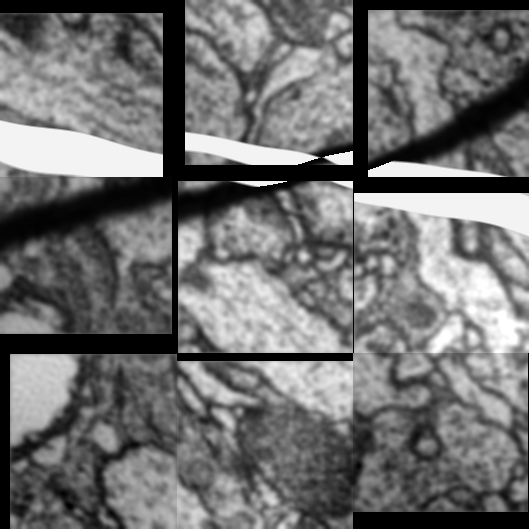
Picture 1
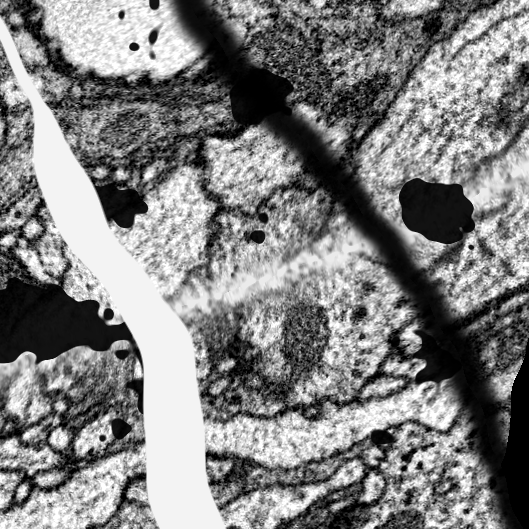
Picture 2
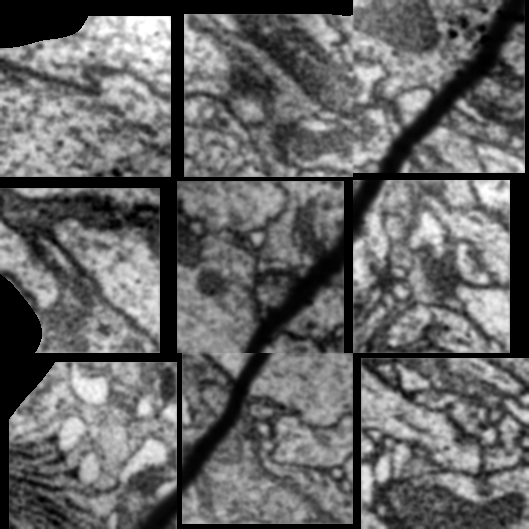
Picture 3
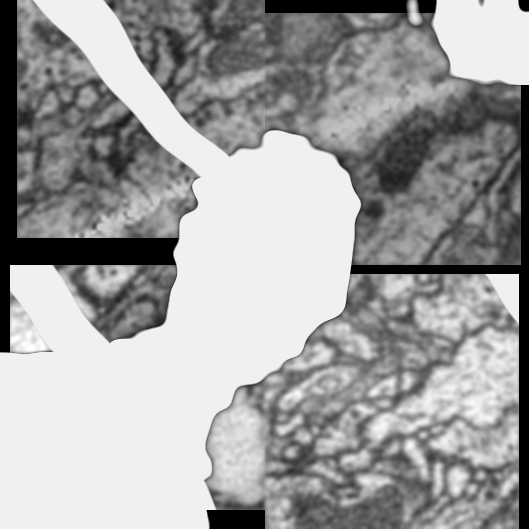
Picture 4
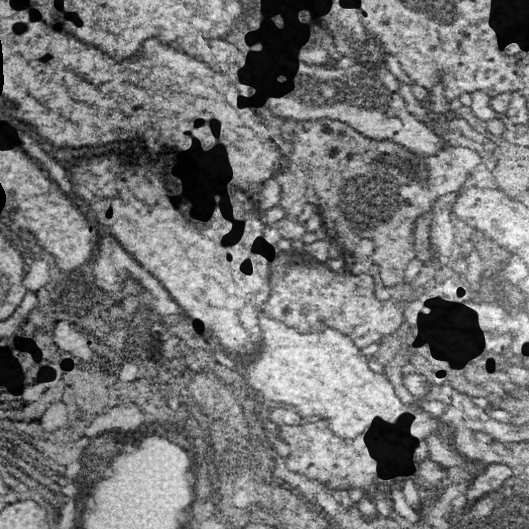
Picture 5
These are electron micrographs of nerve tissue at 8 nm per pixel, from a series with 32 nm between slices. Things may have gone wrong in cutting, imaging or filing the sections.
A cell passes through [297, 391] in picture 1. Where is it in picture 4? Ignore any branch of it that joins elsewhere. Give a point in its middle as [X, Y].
[494, 371]

